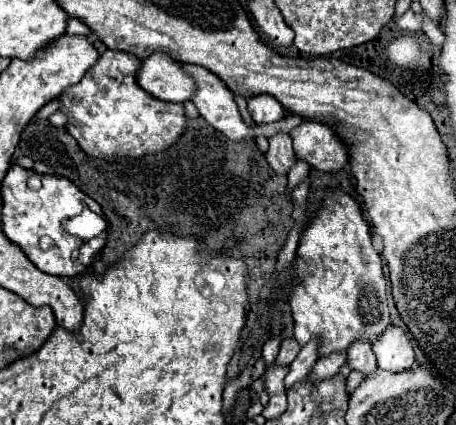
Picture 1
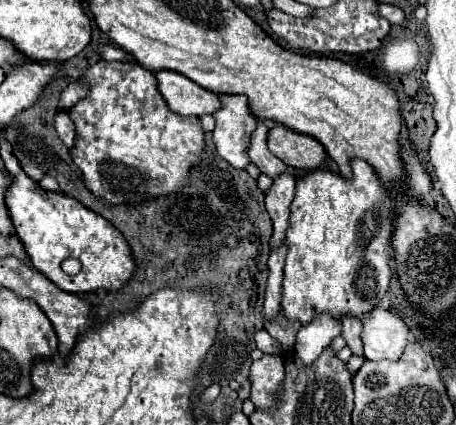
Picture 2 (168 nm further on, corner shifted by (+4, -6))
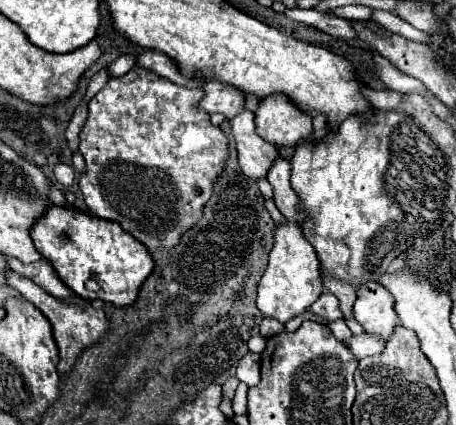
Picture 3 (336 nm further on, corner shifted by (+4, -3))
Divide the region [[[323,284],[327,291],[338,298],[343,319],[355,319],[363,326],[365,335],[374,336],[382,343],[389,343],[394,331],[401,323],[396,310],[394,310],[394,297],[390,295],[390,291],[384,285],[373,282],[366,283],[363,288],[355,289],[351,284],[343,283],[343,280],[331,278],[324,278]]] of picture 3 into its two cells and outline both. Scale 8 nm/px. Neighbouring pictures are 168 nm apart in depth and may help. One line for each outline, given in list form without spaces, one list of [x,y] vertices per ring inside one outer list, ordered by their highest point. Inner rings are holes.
[[[324,278],[324,287],[331,294],[334,294],[339,301],[339,308],[343,314],[343,319],[354,319],[353,306],[357,298],[357,289],[351,284],[343,283],[343,280]]]
[[[366,283],[365,287],[357,289],[354,302],[354,319],[359,322],[365,335],[371,335],[382,343],[389,343],[400,326],[400,318],[394,310],[394,297],[381,283]]]

